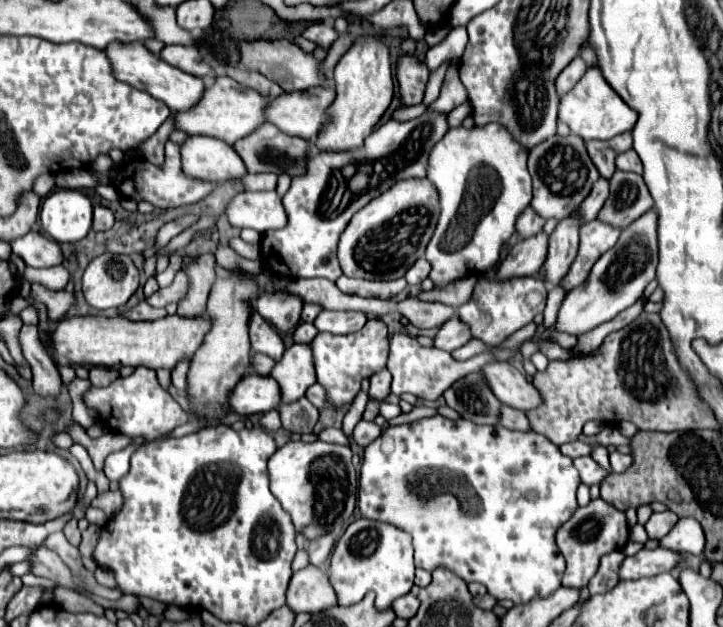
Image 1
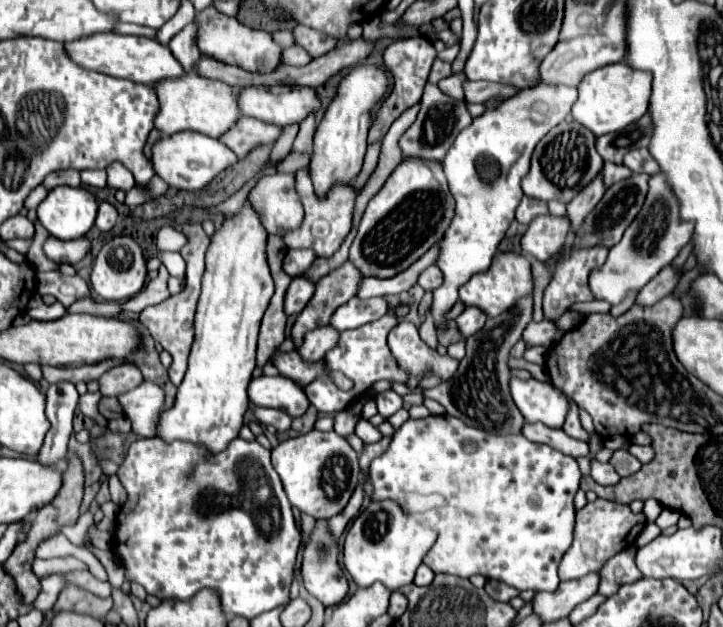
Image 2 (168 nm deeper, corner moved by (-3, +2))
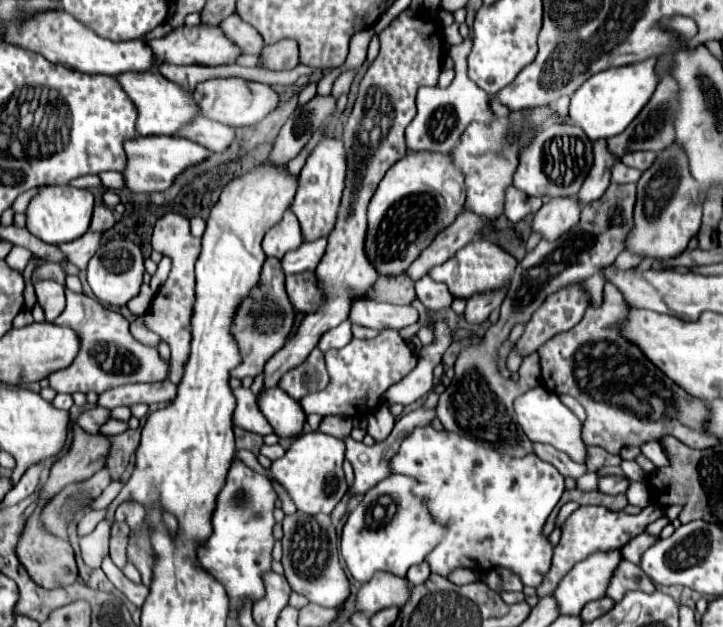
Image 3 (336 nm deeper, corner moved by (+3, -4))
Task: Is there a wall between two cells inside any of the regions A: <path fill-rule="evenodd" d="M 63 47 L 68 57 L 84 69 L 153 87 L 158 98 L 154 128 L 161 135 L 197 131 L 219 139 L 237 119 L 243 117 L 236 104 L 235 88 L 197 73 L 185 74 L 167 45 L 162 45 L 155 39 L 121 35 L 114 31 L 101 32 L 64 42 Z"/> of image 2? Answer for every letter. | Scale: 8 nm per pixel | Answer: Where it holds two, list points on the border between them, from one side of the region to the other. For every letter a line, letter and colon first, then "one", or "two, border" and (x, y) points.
A: two, border (184, 74), (165, 77), (162, 80), (158, 80), (152, 86)

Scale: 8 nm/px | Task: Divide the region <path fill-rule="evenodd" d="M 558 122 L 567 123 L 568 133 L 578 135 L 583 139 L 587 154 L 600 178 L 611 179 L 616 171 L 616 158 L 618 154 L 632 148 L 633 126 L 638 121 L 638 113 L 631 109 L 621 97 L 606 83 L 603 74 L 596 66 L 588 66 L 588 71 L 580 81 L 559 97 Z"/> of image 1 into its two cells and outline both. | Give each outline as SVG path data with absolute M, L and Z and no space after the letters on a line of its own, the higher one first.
M588 66L588 71L580 81L559 97L558 122L567 123L568 133L578 135L583 142L589 140L608 141L616 135L630 132L638 121L638 113L631 109L621 97L606 83L596 66Z
M625 132L608 141L589 140L584 142L584 145L591 162L600 173L600 178L608 180L616 171L618 154L631 149L632 143L632 133Z

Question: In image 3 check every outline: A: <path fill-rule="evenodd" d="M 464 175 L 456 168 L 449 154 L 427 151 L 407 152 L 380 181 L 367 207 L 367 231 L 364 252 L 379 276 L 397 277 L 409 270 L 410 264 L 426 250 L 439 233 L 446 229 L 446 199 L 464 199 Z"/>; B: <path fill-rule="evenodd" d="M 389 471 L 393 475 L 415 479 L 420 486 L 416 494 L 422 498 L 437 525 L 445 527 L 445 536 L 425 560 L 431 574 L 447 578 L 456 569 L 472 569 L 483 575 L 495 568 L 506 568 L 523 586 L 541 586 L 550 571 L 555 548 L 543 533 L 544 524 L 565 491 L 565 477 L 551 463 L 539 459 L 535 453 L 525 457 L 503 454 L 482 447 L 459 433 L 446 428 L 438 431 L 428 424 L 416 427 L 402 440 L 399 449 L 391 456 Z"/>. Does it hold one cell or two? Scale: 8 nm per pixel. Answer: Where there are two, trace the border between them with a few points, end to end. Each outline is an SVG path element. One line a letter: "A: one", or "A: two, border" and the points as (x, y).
A: one
B: one

